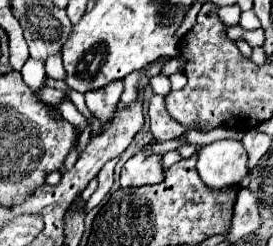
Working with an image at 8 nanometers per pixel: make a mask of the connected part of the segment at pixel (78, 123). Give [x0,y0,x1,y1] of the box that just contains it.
[57,97,87,129]

